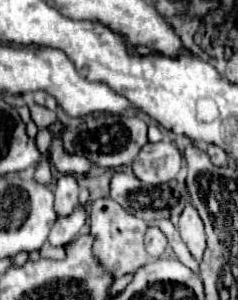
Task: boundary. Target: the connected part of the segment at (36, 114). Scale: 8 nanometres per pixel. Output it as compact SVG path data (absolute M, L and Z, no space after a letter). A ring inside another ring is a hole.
M32 106L30 112L32 112L32 120L36 122L38 128L48 128L58 120L56 112L52 112L52 110L44 108L44 106Z

